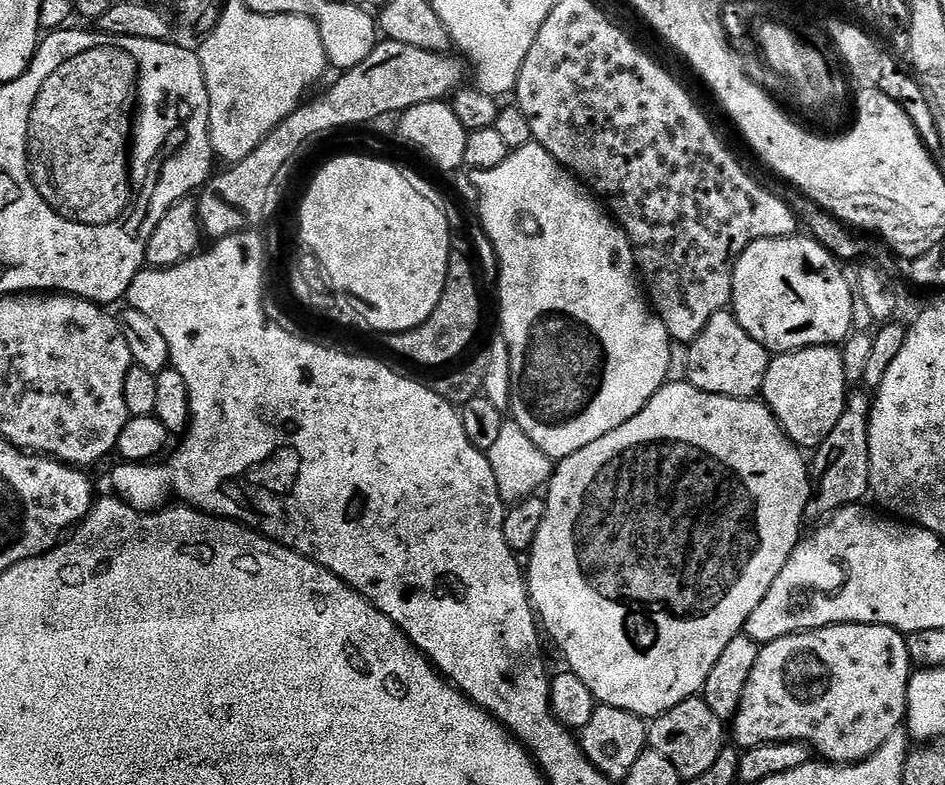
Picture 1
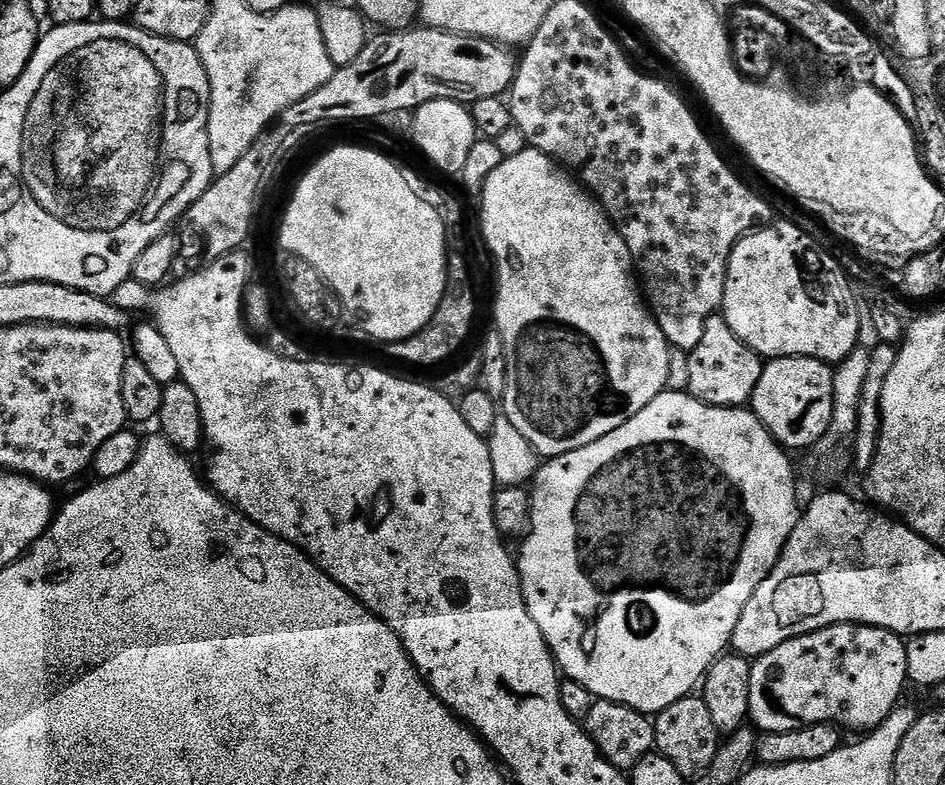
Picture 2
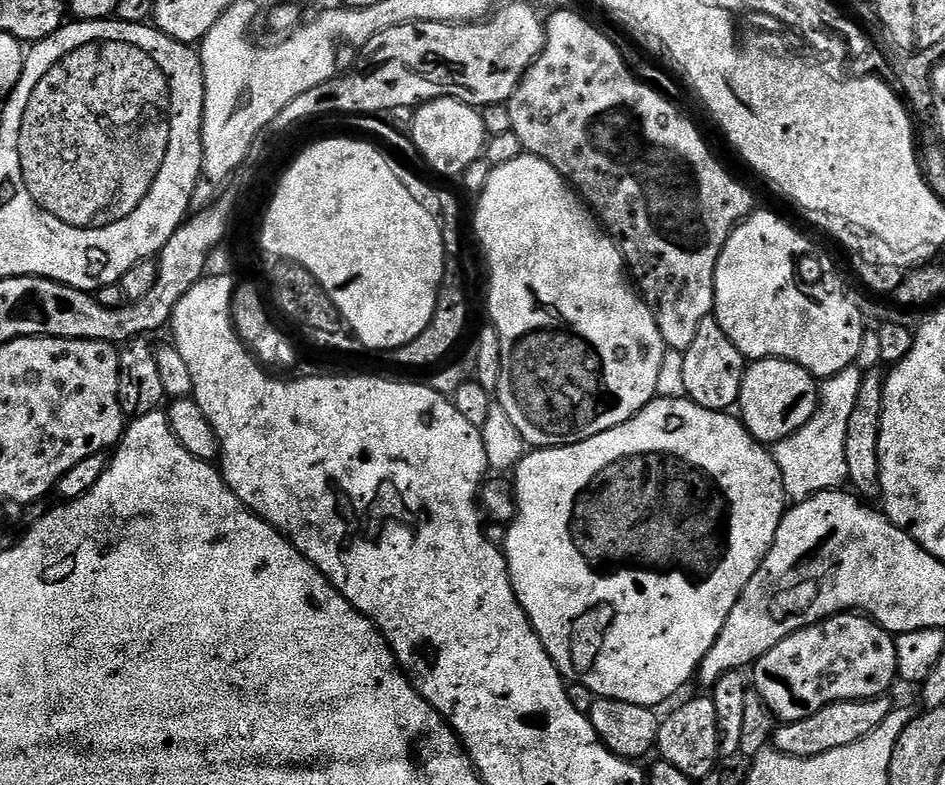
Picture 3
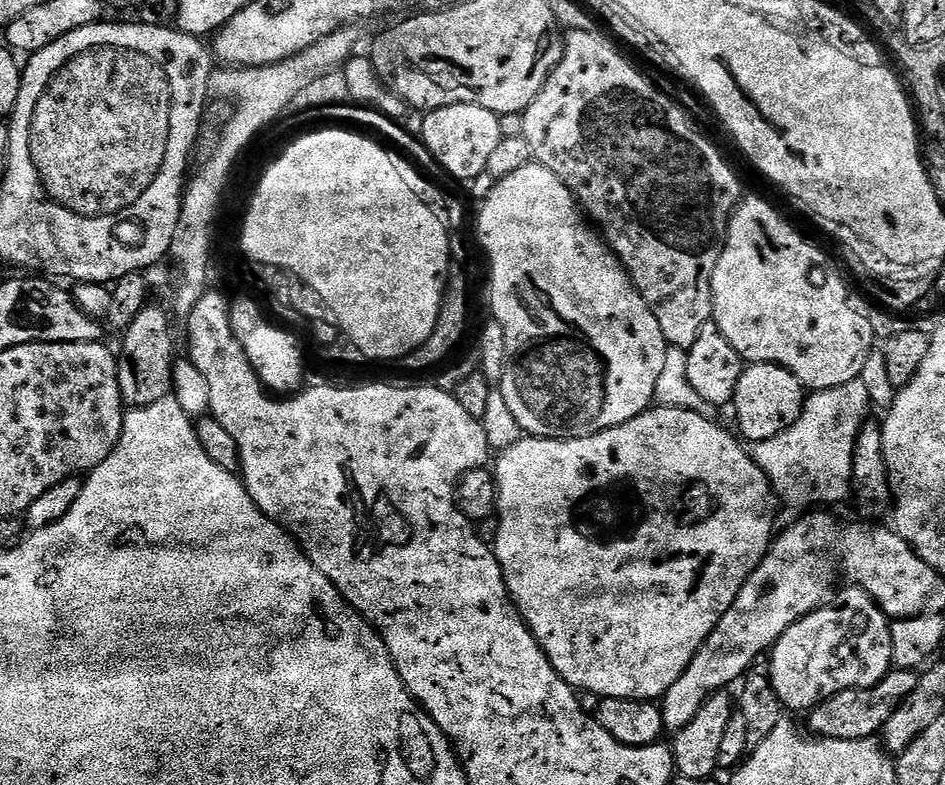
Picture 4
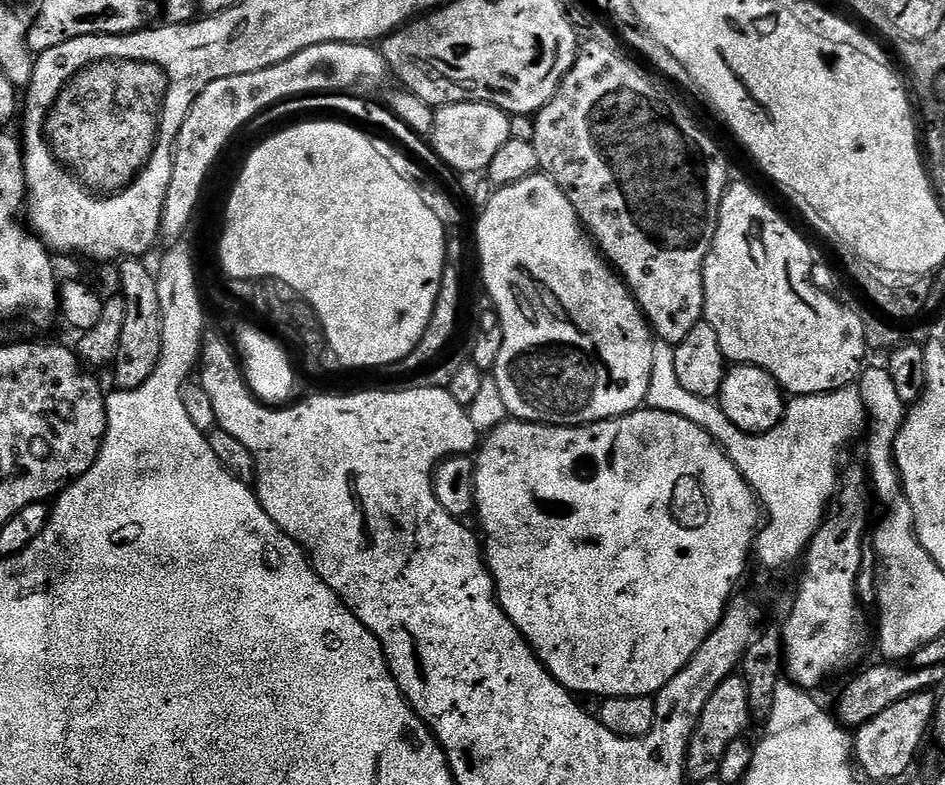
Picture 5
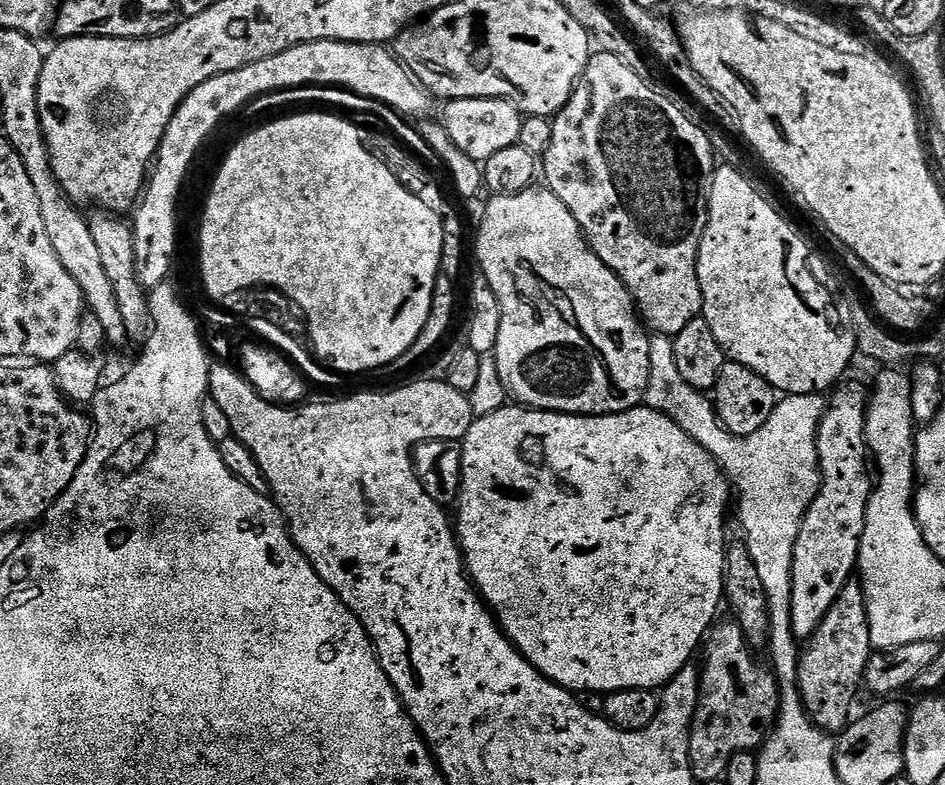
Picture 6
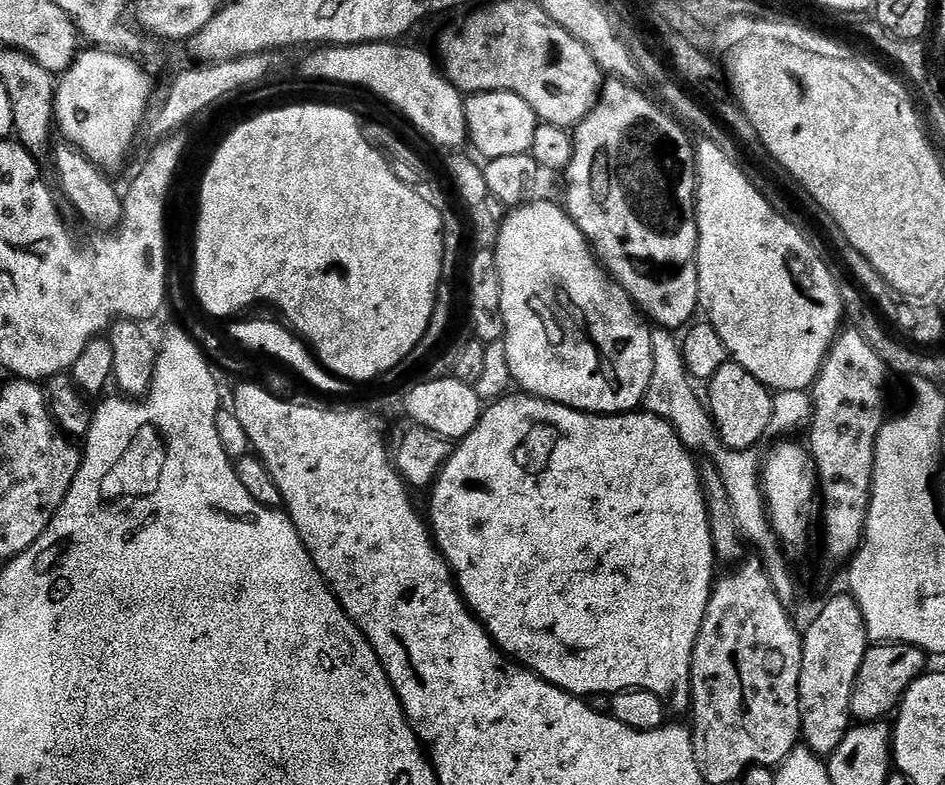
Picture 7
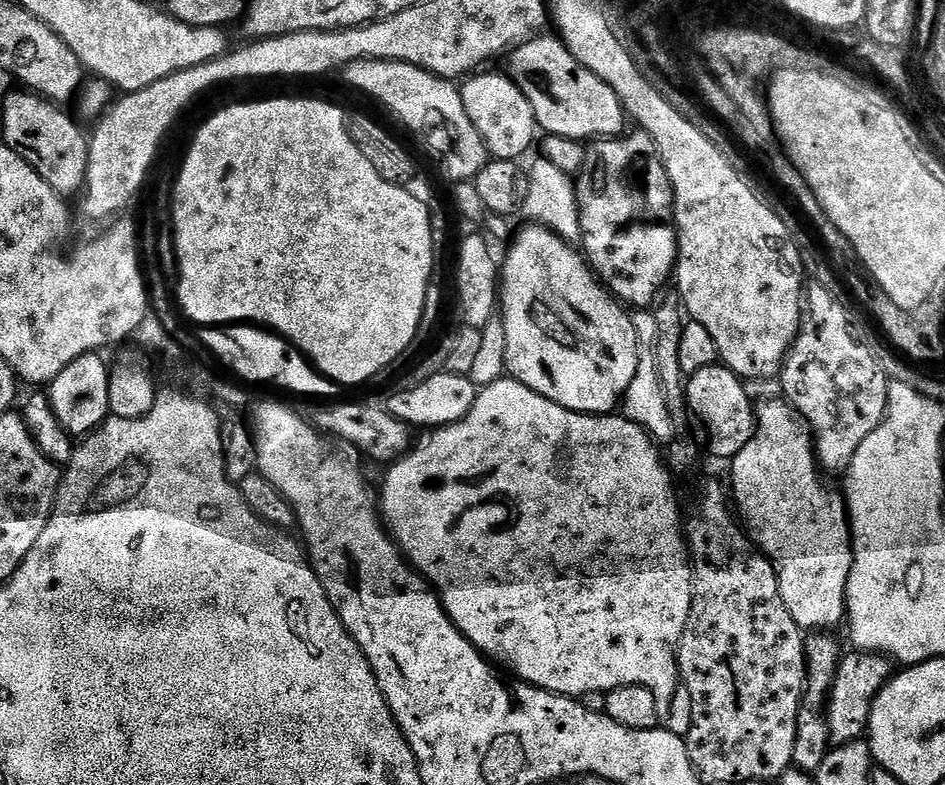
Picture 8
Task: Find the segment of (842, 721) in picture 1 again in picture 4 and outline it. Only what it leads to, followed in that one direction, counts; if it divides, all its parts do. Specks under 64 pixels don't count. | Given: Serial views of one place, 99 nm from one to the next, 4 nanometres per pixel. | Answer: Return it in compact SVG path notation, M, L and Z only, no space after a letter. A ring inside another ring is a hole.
M855 586L844 587L848 588L842 589L840 593L837 591L819 608L791 624L770 649L766 673L785 709L793 708L801 714L807 713L815 704L821 704L842 690L869 688L882 682L887 672L893 671L890 617L872 601L866 590Z

